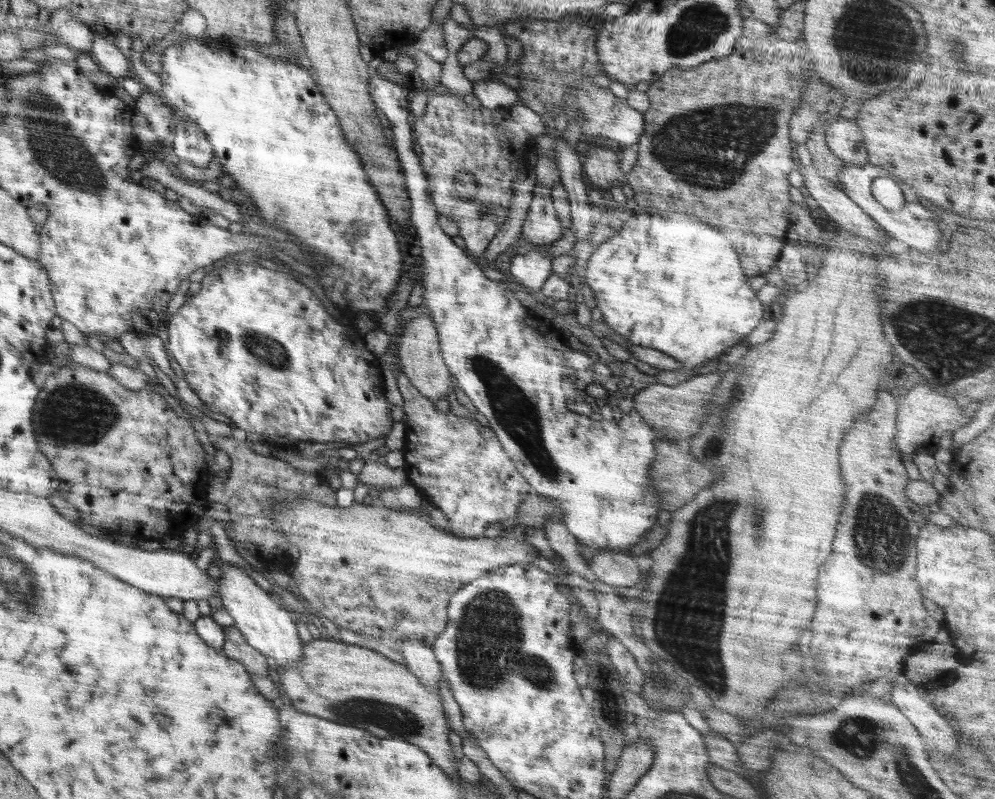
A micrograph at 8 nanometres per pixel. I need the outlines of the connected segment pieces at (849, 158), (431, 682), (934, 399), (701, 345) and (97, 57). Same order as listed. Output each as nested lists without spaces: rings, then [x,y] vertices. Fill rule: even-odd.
[[[835,120],[828,124],[824,134],[830,151],[845,163],[868,163],[865,139],[855,120]]]
[[[402,638],[400,652],[408,669],[426,685],[428,691],[440,694],[438,682],[442,676],[440,663],[436,660],[433,648],[423,644],[421,640]]]
[[[916,386],[916,388],[906,390],[906,394],[898,396],[896,402],[898,402],[898,418],[896,418],[898,431],[894,435],[894,442],[902,456],[912,457],[926,450],[926,446],[939,446],[939,438],[942,438],[946,432],[954,432],[967,425],[972,419],[961,410],[954,398],[934,392],[934,389],[928,386]]]
[[[660,211],[638,212],[622,224],[622,230],[614,238],[610,238],[607,242],[597,246],[596,251],[588,260],[588,266],[584,270],[584,275],[586,275],[584,282],[592,288],[595,294],[596,307],[601,311],[604,322],[612,330],[625,336],[631,344],[654,348],[672,356],[683,367],[689,369],[708,363],[711,359],[720,356],[726,351],[740,348],[743,339],[762,322],[762,319],[768,316],[767,309],[764,308],[756,296],[756,291],[746,284],[748,280],[746,280],[746,276],[744,276],[742,268],[740,268],[737,254],[732,250],[728,238],[720,230],[716,230],[716,228],[712,228],[708,224],[702,224],[698,220],[690,220],[684,213],[674,213],[671,216],[664,216]]]
[[[98,34],[88,51],[94,62],[102,70],[108,71],[114,78],[121,79],[131,76],[129,60],[124,56],[120,49],[114,44],[114,37],[102,36]]]

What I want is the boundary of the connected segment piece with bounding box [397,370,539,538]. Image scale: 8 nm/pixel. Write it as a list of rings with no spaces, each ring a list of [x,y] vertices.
[[[400,370],[397,374],[397,383],[404,400],[403,408],[406,416],[402,468],[406,471],[411,484],[419,490],[423,500],[428,500],[434,508],[438,508],[446,516],[448,532],[464,538],[480,537],[490,524],[509,518],[516,519],[518,506],[523,500],[539,496],[514,467],[512,459],[508,457],[490,427],[481,425],[474,417],[472,420],[458,418],[452,410],[439,412],[435,402],[417,392],[408,376]]]

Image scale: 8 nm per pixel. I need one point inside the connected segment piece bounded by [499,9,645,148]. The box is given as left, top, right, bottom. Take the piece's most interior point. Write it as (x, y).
(558, 56)

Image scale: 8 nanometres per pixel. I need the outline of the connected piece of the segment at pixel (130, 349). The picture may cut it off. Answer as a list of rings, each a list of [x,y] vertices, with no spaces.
[[[126,331],[125,334],[120,335],[119,342],[125,353],[138,360],[140,364],[147,361],[152,364],[152,359],[158,365],[158,368],[170,378],[176,376],[165,350],[166,346],[162,344],[160,337],[156,335],[140,336]]]

